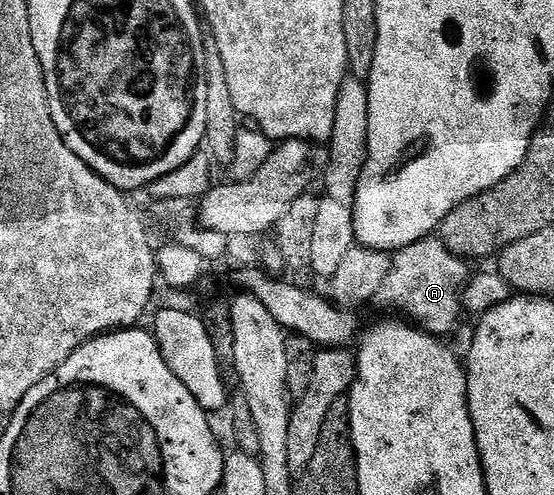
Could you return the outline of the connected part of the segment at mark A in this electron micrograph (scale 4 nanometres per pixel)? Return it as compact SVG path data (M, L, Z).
M438 237L422 238L420 242L394 251L391 267L374 301L380 302L387 310L400 310L408 314L403 316L426 334L450 335L460 321L461 299L469 281L467 266L464 259L446 250Z

